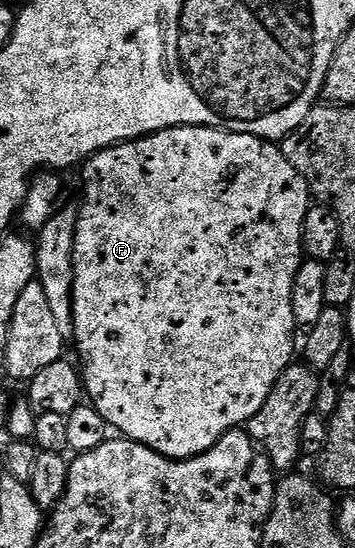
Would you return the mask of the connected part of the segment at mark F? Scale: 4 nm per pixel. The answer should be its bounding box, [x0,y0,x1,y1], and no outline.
[73,127,313,459]

